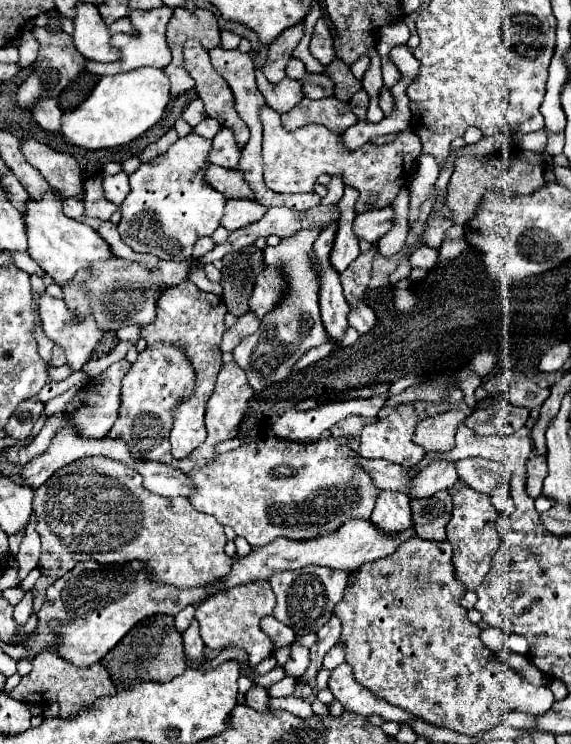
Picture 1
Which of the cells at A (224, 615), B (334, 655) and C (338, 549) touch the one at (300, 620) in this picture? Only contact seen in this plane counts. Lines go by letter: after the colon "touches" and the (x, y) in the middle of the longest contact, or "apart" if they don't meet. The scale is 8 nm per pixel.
A: touches (274, 596)
B: apart
C: touches (307, 566)

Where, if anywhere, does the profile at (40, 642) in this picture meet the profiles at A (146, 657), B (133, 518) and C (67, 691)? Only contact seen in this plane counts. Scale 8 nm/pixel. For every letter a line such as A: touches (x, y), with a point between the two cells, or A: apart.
A: touches (131, 628)
B: touches (145, 569)
C: touches (64, 658)

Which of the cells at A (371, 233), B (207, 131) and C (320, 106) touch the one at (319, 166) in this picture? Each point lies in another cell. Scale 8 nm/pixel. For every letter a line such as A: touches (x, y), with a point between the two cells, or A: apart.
A: touches (373, 207)
B: apart
C: touches (307, 124)

